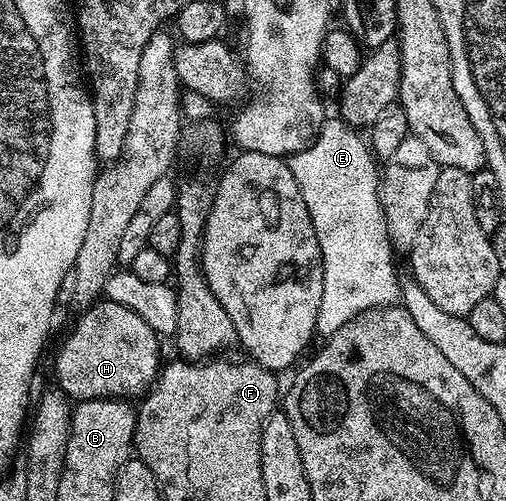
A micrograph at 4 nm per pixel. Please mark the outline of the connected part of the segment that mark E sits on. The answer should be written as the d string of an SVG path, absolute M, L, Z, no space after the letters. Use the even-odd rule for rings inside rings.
M324 118L322 127L309 146L290 156L289 166L301 189L305 209L313 221L317 233L317 245L321 249L323 262L323 284L321 285L321 309L317 313L316 336L326 337L337 333L341 325L358 319L374 307L390 307L401 299L401 278L395 272L395 261L391 238L387 232L387 218L383 202L379 200L381 171L372 154L368 140L358 130L348 127L342 118Z

